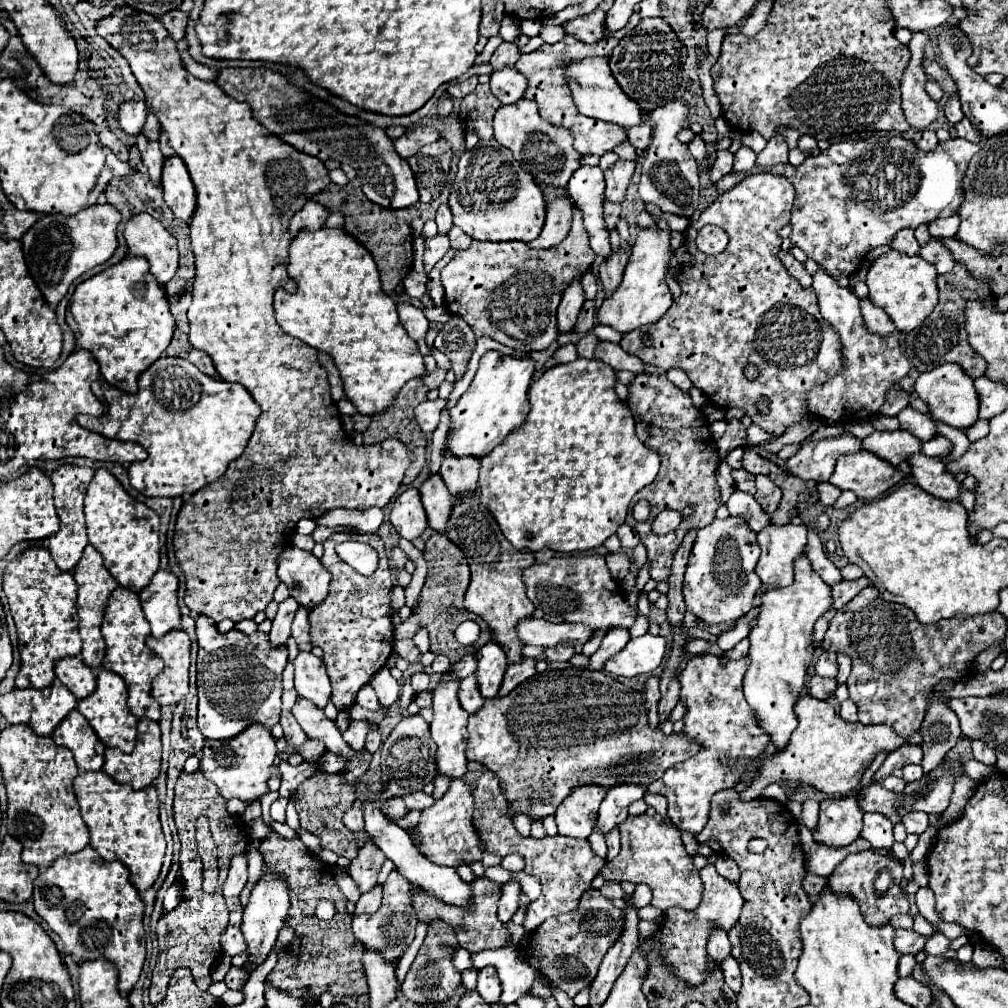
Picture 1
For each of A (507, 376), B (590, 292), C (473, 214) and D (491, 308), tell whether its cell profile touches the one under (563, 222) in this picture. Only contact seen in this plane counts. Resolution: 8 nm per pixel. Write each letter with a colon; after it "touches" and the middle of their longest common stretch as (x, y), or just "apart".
A: apart
B: apart
C: touches (542, 226)
D: touches (569, 228)

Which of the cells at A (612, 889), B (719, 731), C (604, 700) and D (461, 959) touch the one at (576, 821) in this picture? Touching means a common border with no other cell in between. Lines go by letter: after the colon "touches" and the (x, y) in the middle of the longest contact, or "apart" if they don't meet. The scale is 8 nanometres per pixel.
A: apart
B: apart
C: touches (577, 785)
D: apart

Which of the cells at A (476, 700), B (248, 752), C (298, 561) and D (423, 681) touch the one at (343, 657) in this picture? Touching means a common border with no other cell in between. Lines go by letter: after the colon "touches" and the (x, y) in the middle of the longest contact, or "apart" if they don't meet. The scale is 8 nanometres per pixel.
A: apart
B: apart
C: touches (328, 584)
D: apart

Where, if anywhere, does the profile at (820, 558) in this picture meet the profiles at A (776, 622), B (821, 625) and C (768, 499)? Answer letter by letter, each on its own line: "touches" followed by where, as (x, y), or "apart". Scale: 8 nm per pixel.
A: touches (815, 571)
B: apart
C: apart

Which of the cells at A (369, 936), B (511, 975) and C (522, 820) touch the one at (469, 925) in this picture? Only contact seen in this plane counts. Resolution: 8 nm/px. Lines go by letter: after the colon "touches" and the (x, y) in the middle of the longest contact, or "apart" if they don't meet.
A: touches (411, 903)
B: touches (487, 949)
C: apart

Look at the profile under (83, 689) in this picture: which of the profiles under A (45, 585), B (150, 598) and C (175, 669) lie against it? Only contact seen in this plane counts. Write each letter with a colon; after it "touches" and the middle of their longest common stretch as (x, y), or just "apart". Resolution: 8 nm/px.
A: touches (59, 660)
B: apart
C: apart

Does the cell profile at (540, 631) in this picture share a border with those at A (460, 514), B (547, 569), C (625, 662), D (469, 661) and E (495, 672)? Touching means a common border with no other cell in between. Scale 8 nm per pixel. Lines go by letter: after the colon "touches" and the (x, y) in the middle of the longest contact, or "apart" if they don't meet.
A: touches (516, 630)
B: touches (581, 624)
C: apart
D: apart
E: apart

